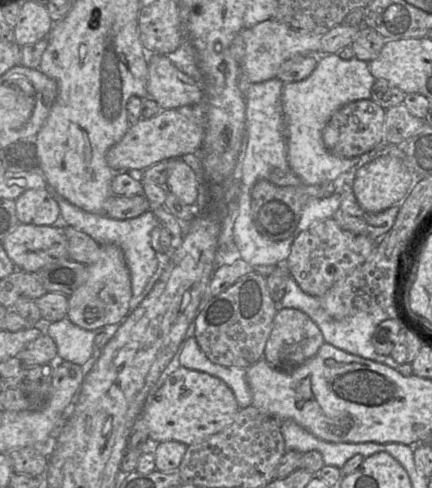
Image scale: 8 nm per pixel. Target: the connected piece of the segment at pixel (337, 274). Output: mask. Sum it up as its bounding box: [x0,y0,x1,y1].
[286,217,376,297]

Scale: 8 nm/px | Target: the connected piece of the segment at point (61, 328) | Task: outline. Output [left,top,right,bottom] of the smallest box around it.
[45,317,103,365]

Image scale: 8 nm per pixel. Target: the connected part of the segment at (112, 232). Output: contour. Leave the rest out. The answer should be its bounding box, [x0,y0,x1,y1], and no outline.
[47,188,160,297]

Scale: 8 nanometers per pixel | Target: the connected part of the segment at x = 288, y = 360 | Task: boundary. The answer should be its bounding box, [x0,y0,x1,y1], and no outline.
[263,308,324,369]

